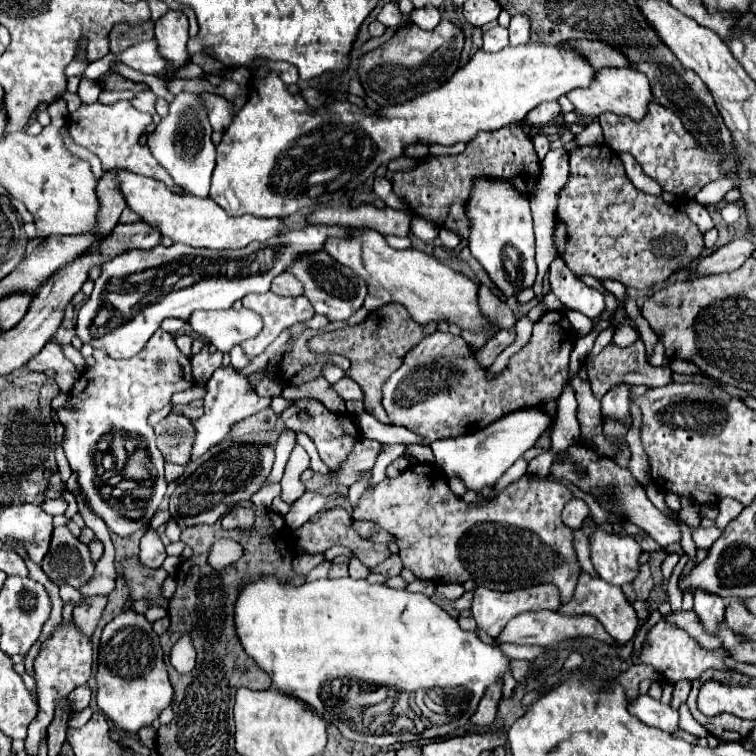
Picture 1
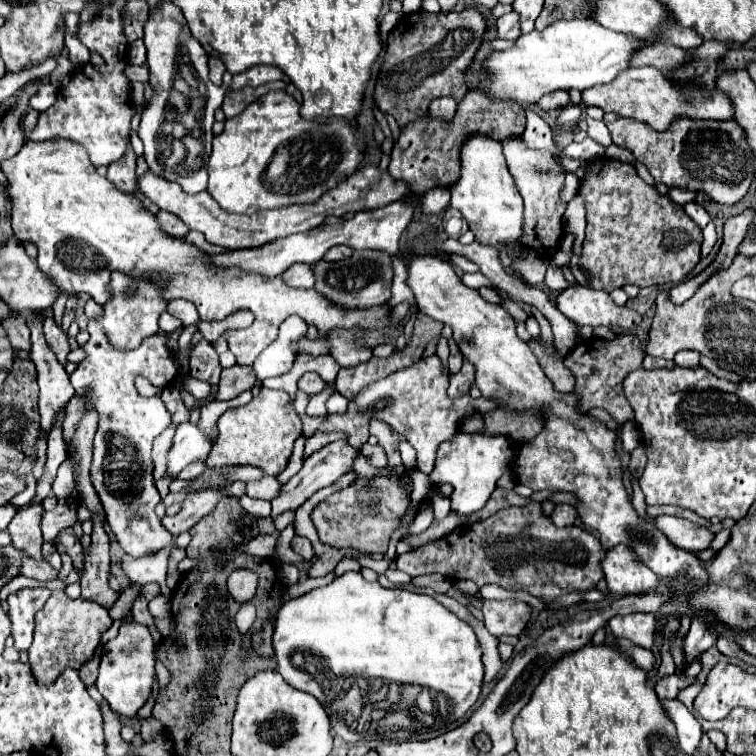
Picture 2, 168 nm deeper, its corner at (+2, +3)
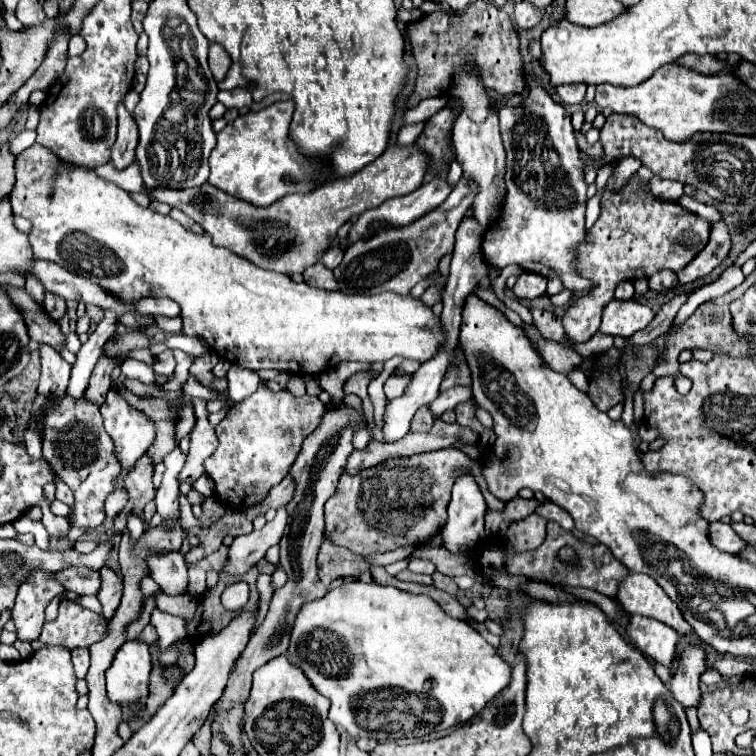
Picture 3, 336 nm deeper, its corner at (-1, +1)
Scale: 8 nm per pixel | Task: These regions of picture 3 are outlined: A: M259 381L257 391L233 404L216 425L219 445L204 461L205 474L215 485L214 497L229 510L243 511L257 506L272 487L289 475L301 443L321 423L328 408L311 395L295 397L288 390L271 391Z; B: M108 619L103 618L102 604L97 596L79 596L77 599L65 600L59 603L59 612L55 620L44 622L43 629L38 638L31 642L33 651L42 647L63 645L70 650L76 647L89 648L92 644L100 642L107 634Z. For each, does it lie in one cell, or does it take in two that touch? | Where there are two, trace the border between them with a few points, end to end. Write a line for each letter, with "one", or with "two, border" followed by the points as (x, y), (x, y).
A: one
B: two, border (74, 601), (88, 608), (102, 616)

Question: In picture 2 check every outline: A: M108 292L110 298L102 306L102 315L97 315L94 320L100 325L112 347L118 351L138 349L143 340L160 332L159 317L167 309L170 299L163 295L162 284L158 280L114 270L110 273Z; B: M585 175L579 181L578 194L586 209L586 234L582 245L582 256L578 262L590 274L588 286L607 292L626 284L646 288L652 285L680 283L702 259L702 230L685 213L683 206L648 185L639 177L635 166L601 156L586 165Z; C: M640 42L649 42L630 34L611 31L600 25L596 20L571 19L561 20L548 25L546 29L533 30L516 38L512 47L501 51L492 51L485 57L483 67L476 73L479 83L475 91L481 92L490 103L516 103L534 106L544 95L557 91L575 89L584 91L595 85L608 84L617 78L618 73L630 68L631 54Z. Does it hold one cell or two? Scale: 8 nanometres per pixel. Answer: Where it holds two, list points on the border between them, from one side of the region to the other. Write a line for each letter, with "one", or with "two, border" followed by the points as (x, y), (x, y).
A: one
B: one
C: one

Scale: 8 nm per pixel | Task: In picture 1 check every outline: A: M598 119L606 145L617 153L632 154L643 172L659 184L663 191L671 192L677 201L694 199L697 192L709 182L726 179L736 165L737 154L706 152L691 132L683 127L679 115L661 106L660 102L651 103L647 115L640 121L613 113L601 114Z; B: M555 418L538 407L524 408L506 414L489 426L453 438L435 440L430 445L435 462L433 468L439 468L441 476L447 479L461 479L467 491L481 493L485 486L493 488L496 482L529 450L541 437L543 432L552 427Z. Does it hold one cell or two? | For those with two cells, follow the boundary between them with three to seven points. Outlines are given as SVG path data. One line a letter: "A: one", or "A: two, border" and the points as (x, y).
A: one
B: one

